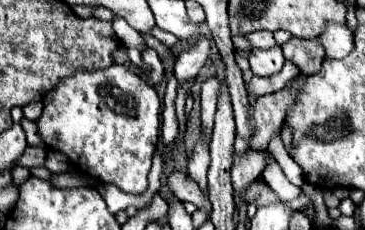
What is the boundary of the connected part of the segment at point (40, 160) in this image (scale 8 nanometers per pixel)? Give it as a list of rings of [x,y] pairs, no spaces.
[[[27,147],[25,153],[19,157],[21,167],[43,167],[47,157],[47,147]]]

